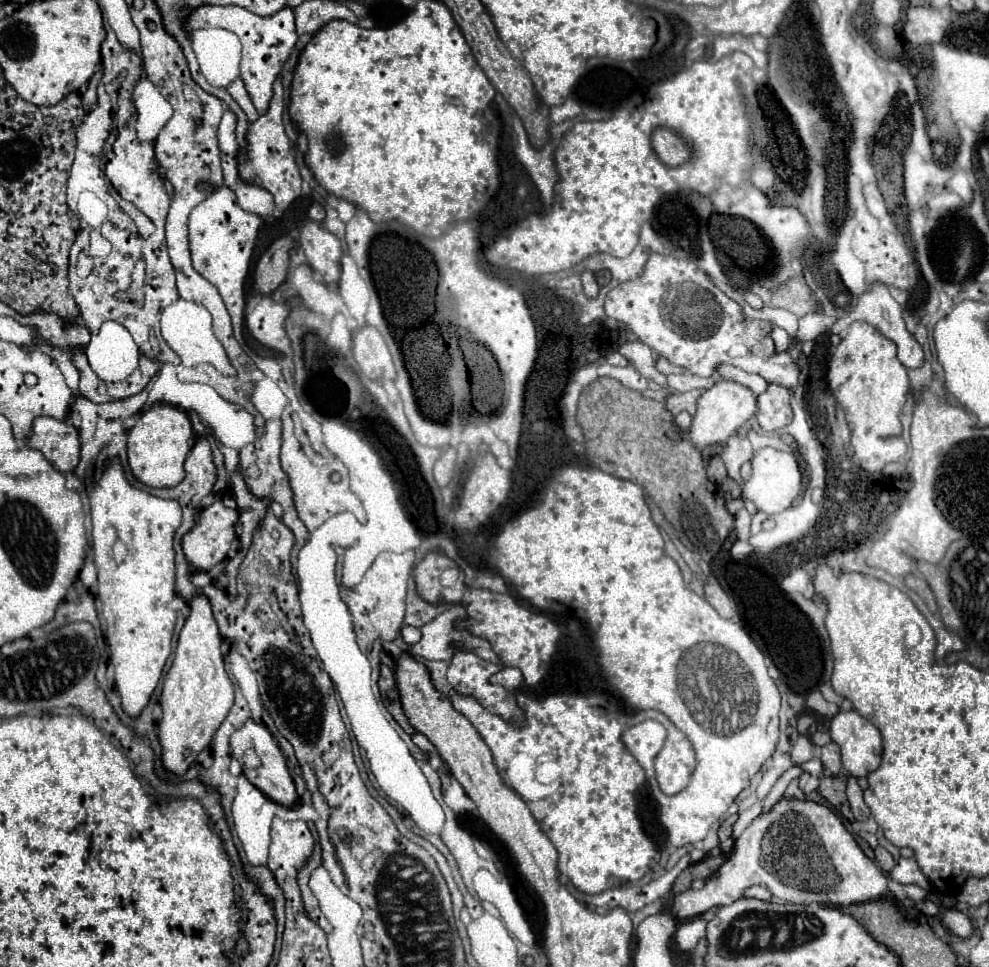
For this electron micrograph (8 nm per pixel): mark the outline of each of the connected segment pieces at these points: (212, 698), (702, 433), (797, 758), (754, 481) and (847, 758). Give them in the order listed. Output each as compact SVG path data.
M204 596L192 598L190 616L180 630L176 656L164 678L160 700L162 720L158 724L158 740L162 746L162 766L176 776L184 776L186 770L196 764L198 754L208 748L234 704L234 686L224 670L220 644L222 638L208 600Z
M718 380L714 382L712 388L704 390L702 396L698 398L698 410L696 410L696 416L692 420L692 426L688 430L688 436L692 440L694 446L698 448L704 448L708 444L720 444L724 442L730 434L734 434L746 420L750 420L756 412L756 396L752 394L750 388L746 386L740 386L732 380Z
M800 736L794 742L792 750L790 750L790 758L792 758L792 762L806 762L806 760L810 760L814 756L812 750L814 750L814 746L812 746L810 738L808 736Z
M766 446L752 454L750 464L752 464L752 476L750 476L748 484L744 486L744 492L746 492L748 500L754 502L754 506L760 512L774 514L774 506L784 506L784 502L794 502L798 498L798 494L802 490L802 472L800 472L800 464L792 452L784 452L784 450Z
M840 710L830 722L830 736L842 748L842 766L850 776L866 776L880 766L880 732L856 710Z

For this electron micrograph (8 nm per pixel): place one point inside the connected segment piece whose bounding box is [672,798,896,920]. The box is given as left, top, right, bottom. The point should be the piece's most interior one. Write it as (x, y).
(801, 852)

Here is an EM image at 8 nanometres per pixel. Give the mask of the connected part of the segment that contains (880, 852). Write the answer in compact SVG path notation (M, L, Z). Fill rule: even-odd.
M882 846L874 848L874 854L876 854L876 860L878 860L878 864L882 866L882 870L890 872L892 866L894 866L894 858L892 858L892 854L890 854L886 848L882 848Z

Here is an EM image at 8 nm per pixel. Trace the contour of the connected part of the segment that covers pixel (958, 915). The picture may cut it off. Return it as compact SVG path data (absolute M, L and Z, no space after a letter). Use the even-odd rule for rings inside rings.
M946 910L942 916L938 916L940 922L944 926L948 926L956 936L962 936L962 938L968 938L972 936L972 924L970 924L970 918L958 910Z

